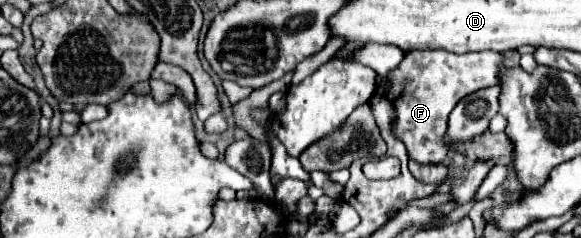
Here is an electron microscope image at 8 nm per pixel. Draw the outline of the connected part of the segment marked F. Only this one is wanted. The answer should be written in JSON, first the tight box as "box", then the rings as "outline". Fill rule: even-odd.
{"box":[388,51,502,163],"outline":[[[424,51],[424,53],[408,53],[406,61],[418,59],[418,67],[404,71],[404,63],[402,69],[398,69],[398,73],[390,73],[390,91],[388,91],[388,99],[394,101],[396,107],[396,121],[394,121],[394,133],[396,137],[406,145],[408,155],[418,161],[418,163],[442,163],[446,159],[446,145],[442,145],[442,137],[446,135],[446,123],[448,123],[448,115],[450,111],[456,107],[456,103],[490,85],[498,83],[498,69],[502,67],[502,55],[500,53],[490,53],[490,51],[478,51],[478,53],[466,53],[466,55],[456,55],[456,53],[446,53],[446,51]]]}

